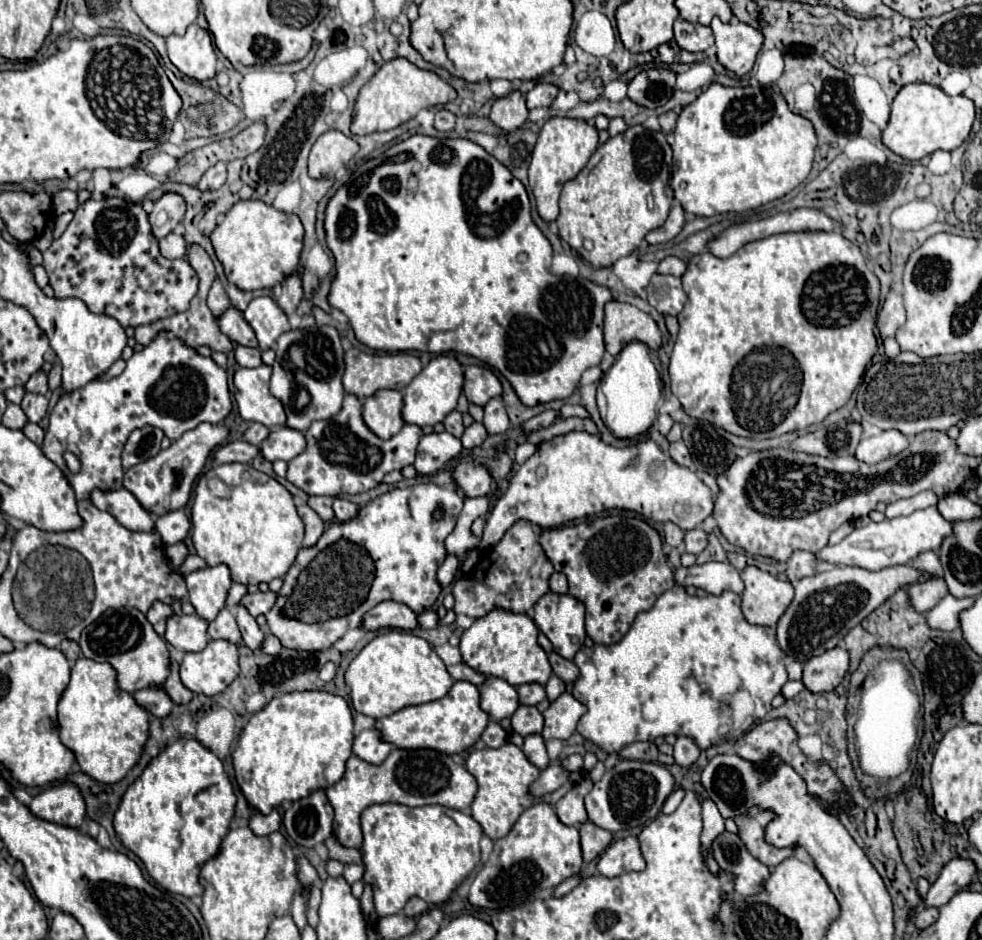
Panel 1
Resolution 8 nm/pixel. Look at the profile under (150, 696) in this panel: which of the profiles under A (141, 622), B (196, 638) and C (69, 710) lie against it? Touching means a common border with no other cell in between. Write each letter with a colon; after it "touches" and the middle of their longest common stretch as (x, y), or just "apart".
A: touches (147, 687)
B: apart
C: touches (141, 706)

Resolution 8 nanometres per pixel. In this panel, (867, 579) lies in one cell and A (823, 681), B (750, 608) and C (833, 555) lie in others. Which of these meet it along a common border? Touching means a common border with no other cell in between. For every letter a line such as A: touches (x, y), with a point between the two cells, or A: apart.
A: touches (821, 653)
B: touches (785, 609)
C: touches (872, 571)

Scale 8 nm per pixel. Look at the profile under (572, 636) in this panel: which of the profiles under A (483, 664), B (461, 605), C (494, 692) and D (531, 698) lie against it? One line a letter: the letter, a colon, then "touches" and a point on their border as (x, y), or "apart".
A: touches (536, 625)
B: touches (540, 597)
C: apart
D: apart

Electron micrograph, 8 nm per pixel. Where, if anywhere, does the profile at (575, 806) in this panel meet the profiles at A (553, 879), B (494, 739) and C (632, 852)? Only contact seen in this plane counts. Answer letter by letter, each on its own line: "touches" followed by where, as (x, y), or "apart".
A: touches (560, 819)
B: apart
C: apart

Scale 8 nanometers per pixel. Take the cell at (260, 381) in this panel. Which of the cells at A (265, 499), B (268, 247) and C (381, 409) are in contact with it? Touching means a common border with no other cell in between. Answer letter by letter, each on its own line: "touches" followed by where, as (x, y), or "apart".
A: apart
B: apart
C: apart

